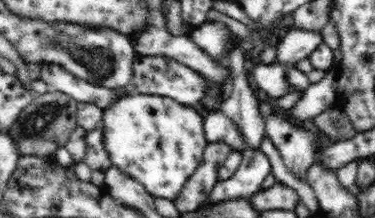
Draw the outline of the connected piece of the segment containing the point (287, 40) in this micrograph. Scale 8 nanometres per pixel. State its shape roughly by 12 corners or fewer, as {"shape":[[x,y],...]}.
{"shape":[[319,31],[280,36],[275,62],[295,65],[322,43]]}

